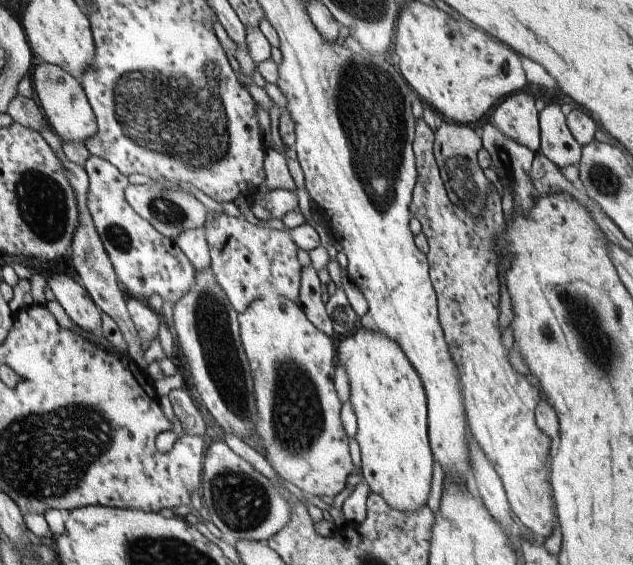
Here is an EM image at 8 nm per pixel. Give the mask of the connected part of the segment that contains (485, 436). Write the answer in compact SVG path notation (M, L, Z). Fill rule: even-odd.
M415 118L413 152L418 177L413 189L409 212L420 221L421 231L428 241L427 260L430 279L437 297L439 322L461 383L465 418L474 439L499 474L511 510L534 535L540 539L546 539L553 531L556 518L554 517L555 501L548 488L549 473L546 469L546 457L550 455L551 439L537 428L535 422L535 408L540 403L541 396L538 389L528 383L525 375L514 371L508 362L509 351L500 343L497 235L505 230L506 225L502 213L501 196L496 192L494 185L490 186L487 191L487 197L490 200L489 209L482 211L480 217L468 213L464 208L458 207L453 201L450 201L435 160L434 138L433 129L423 118Z

